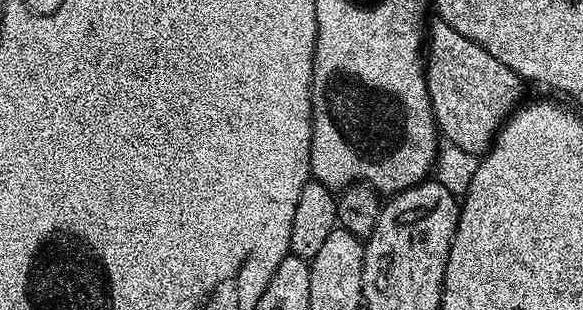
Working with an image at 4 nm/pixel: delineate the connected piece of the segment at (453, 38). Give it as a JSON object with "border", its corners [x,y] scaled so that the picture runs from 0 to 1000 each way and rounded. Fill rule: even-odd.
{"border":[[[753,55],[744,58],[732,94],[729,258],[734,265],[734,306],[739,313],[751,426],[760,429],[768,458],[787,468],[787,481],[801,481],[801,494],[820,506],[844,474],[852,426],[895,329],[894,303],[902,281],[882,229],[863,210],[863,197],[849,197],[849,184],[842,184],[835,158],[828,158],[815,132],[801,132],[794,106],[780,106],[780,94],[774,94],[774,81],[767,81]]]}

